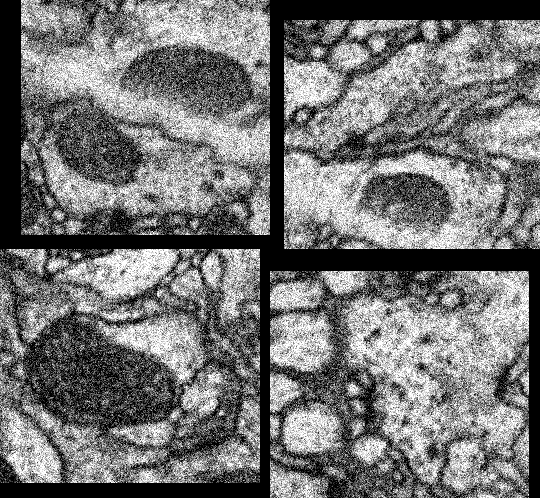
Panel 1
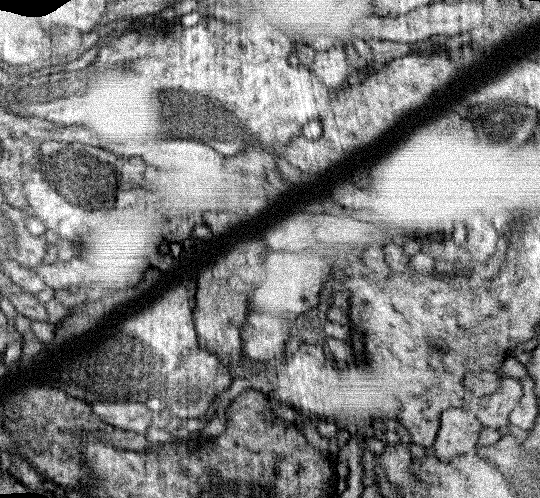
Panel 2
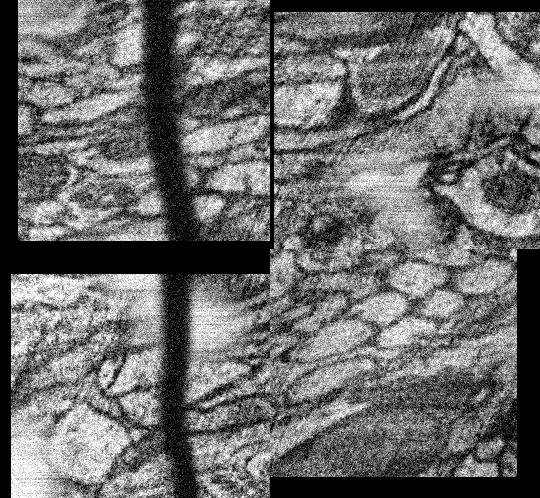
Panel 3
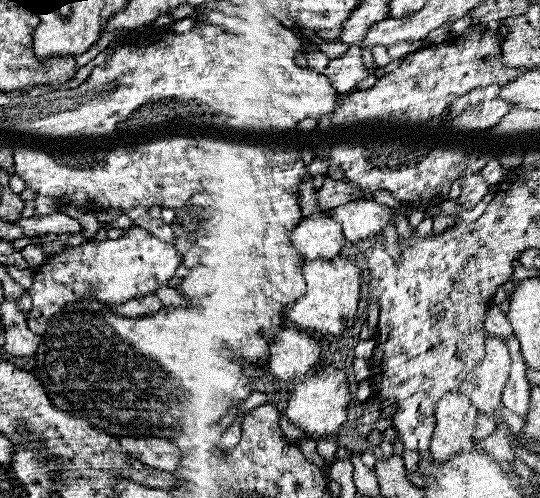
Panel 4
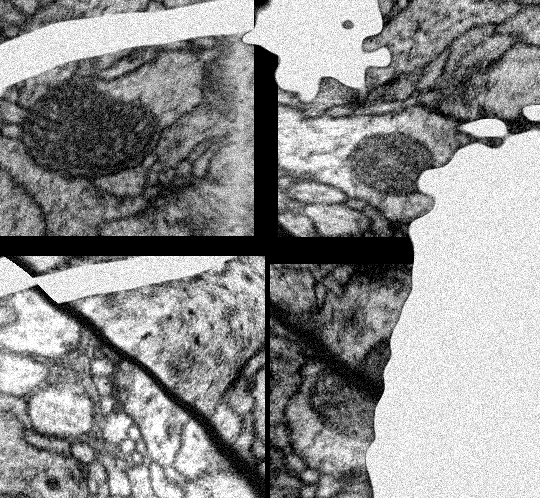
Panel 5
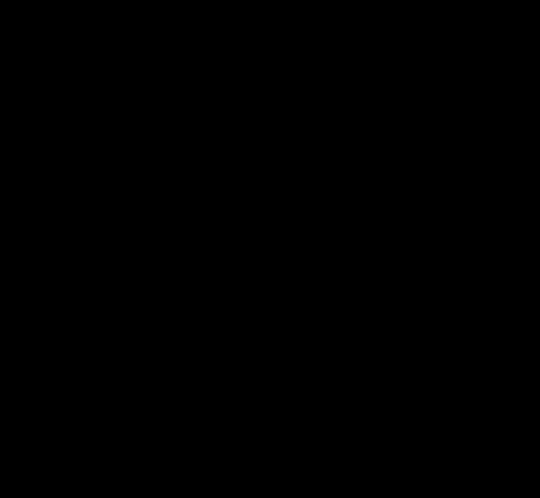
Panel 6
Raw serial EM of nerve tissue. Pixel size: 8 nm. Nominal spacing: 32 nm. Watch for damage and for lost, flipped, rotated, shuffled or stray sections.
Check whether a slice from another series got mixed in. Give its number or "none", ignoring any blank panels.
3

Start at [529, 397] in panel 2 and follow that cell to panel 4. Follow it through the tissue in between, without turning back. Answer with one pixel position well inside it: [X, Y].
[517, 395]

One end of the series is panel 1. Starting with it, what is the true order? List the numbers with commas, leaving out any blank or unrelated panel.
1, 5, 4, 2

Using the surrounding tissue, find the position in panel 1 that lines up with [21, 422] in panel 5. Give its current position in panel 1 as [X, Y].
[274, 441]

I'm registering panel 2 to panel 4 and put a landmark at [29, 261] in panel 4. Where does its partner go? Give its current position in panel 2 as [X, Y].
[52, 316]

